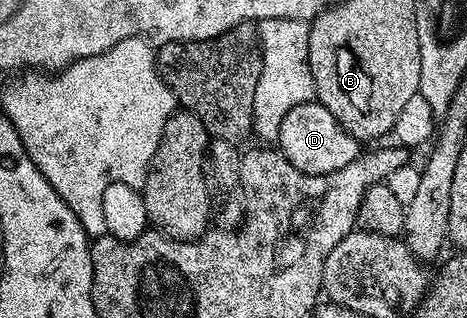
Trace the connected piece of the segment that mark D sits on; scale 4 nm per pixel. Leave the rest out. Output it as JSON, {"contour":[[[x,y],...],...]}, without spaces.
{"contour":[[[312,100],[305,104],[299,104],[297,108],[291,108],[285,120],[281,120],[281,132],[277,139],[279,153],[297,168],[306,174],[328,174],[345,168],[345,164],[353,164],[361,152],[361,143],[358,138],[345,132],[341,124],[318,102]]]}

